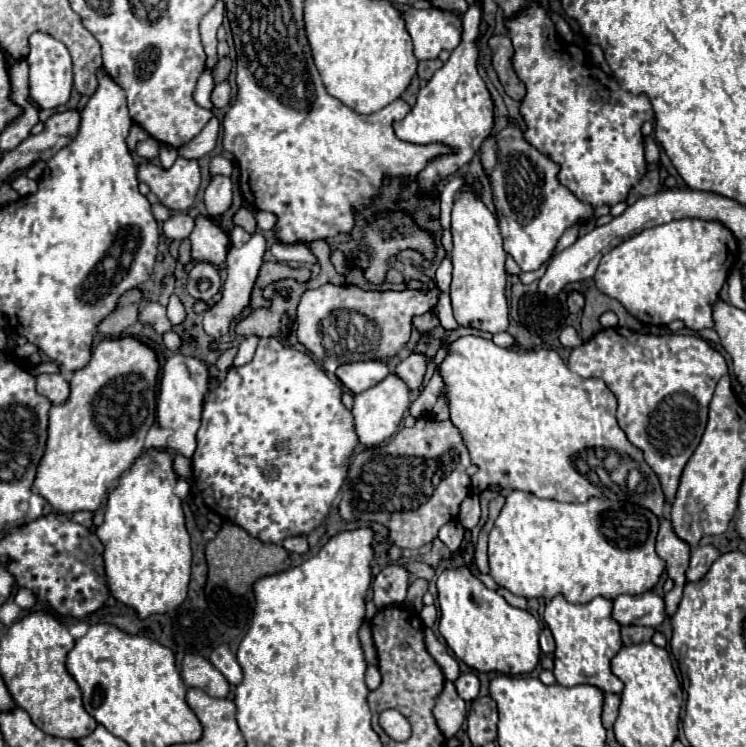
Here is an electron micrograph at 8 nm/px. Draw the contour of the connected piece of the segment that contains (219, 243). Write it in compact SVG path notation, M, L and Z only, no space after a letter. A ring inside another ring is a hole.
M197 216L189 242L193 260L213 264L217 270L227 268L227 252L231 248L231 240L229 234L213 218Z

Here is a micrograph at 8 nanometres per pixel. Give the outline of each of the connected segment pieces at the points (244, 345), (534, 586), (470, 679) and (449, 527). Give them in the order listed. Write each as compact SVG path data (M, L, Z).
M247 336L247 338L241 342L239 352L237 352L237 356L235 356L235 366L243 366L243 364L247 364L247 362L253 358L255 348L257 348L257 342L259 342L257 336Z
M511 492L489 532L489 566L493 580L509 592L523 598L553 598L563 594L573 604L587 604L595 596L617 598L619 594L643 594L651 590L665 562L655 552L659 518L629 502L615 502L605 496L593 496L583 504L543 500L531 492Z
M461 674L457 680L455 680L455 686L457 686L457 692L459 696L465 700L465 702L473 702L479 694L479 680L475 674Z
M458 519L451 520L445 524L438 532L439 539L448 546L451 553L459 550L464 538L465 529Z

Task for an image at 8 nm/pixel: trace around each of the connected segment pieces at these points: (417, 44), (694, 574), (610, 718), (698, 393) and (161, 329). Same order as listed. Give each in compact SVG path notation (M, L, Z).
M407 8L403 18L413 38L413 52L417 60L437 58L441 50L451 52L461 42L459 16L449 10Z
M697 546L691 550L691 564L687 568L687 580L701 580L705 572L709 572L711 564L719 558L719 550L715 546Z
M605 694L605 704L603 704L603 726L607 730L613 728L613 722L617 720L617 714L619 714L619 696L617 694Z
M617 326L617 328L607 328L605 332L593 336L587 344L573 348L569 356L569 368L583 378L605 380L607 388L617 398L619 428L627 434L629 442L643 452L645 462L653 468L653 472L657 472L667 504L673 504L681 472L703 436L715 384L719 382L721 376L727 374L725 358L699 336L685 336L678 333L642 334Z
M147 302L139 310L139 322L145 324L145 326L151 326L159 334L165 334L173 328L173 324L167 318L167 308L159 302Z

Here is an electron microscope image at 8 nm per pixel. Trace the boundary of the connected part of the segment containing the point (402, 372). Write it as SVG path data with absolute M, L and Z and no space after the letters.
M411 354L405 360L401 360L393 372L409 386L409 390L417 390L423 380L425 366L427 366L427 358L423 354Z

